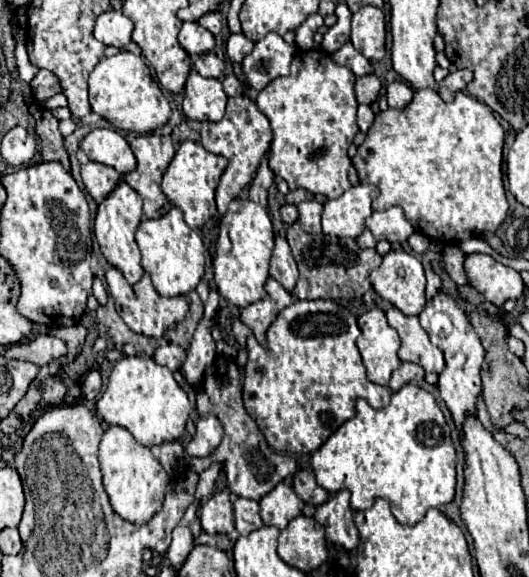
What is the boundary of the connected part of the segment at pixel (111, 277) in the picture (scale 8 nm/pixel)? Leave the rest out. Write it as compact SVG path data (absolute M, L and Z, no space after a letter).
M110 267L106 271L106 281L108 281L108 289L110 289L110 295L114 297L114 303L116 303L116 309L120 313L120 317L126 321L126 325L130 325L132 331L142 333L146 337L160 339L170 325L180 323L186 317L186 313L188 313L186 299L184 297L170 297L170 299L160 297L156 293L156 289L152 287L152 281L150 281L148 273L136 283L136 289L132 285L128 285L124 275L118 269L114 269L114 267Z

